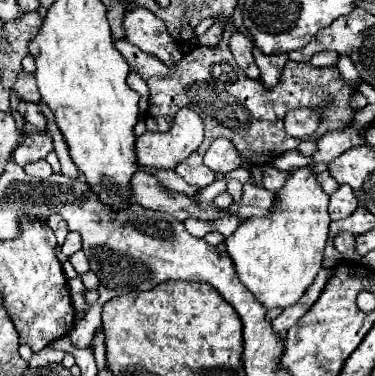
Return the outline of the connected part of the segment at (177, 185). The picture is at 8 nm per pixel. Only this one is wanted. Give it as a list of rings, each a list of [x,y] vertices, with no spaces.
[[[152,169],[150,173],[156,175],[156,179],[158,179],[164,187],[168,187],[168,189],[172,189],[172,191],[180,191],[180,193],[186,193],[186,195],[196,195],[196,193],[200,191],[200,187],[196,189],[196,187],[192,187],[190,183],[184,183],[184,179],[180,179],[180,175],[176,175],[172,169],[168,169],[168,171]]]

